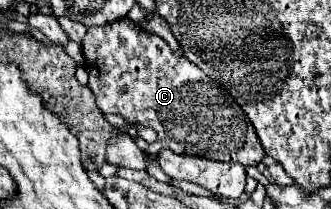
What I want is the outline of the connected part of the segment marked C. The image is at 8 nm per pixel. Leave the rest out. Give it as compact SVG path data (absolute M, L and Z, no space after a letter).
M129 17L111 21L109 25L101 27L87 27L87 33L81 41L81 49L85 57L85 69L89 73L89 89L97 99L97 107L103 113L119 113L129 123L151 127L157 131L159 137L153 145L145 143L139 135L135 137L135 143L145 153L155 157L159 151L171 149L183 155L195 155L215 161L235 161L243 167L257 165L265 157L265 151L261 149L261 141L257 141L251 121L239 109L235 99L225 89L221 89L221 85L209 79L197 65L187 61L183 55L173 53L161 37L143 31Z

